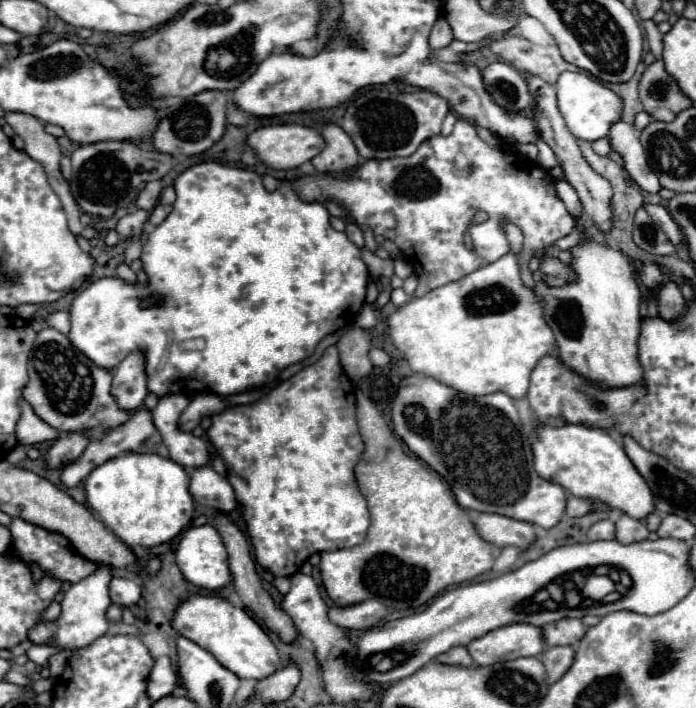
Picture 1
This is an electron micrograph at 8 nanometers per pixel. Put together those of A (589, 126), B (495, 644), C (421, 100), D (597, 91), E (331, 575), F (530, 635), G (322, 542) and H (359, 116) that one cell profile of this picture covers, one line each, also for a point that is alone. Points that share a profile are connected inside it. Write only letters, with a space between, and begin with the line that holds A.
A D
B F
C H
E
G

